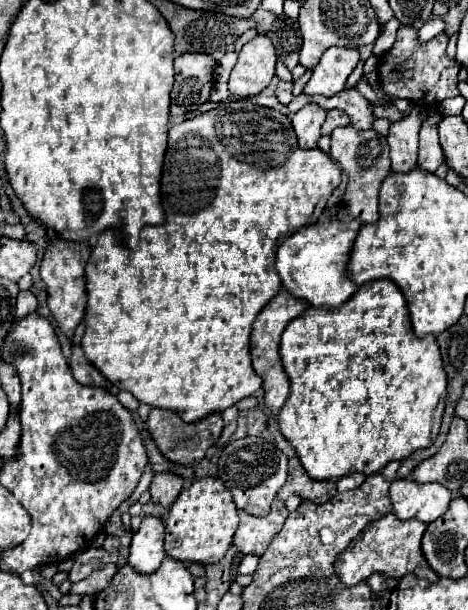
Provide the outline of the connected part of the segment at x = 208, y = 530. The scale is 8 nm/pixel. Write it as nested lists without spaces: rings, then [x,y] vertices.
[[[213,476],[199,478],[189,488],[181,490],[177,502],[173,502],[169,510],[165,520],[165,552],[181,562],[219,562],[231,546],[237,524],[237,506],[223,482]]]

